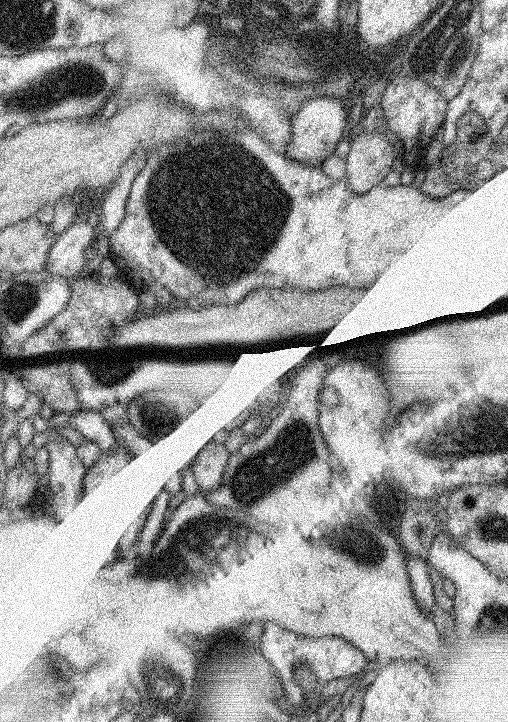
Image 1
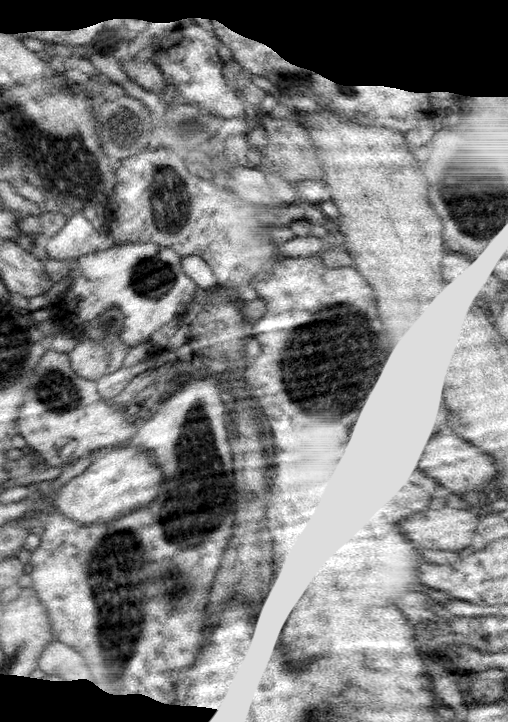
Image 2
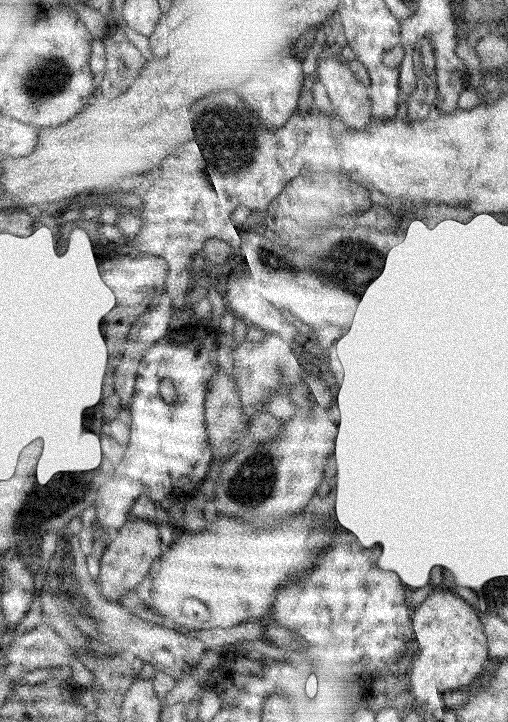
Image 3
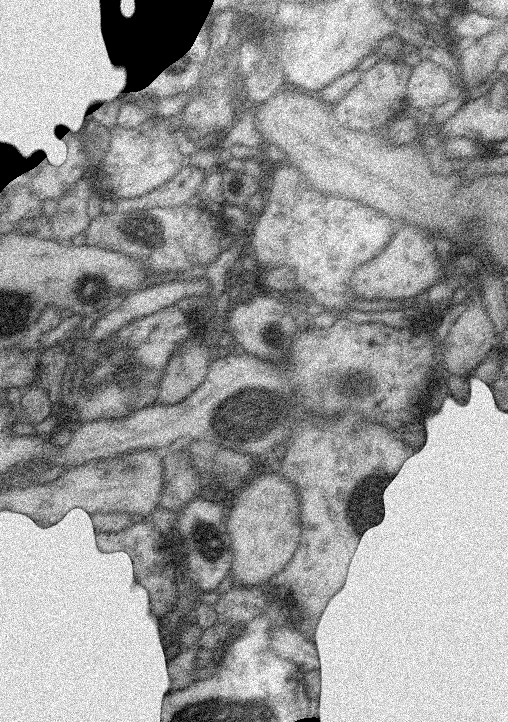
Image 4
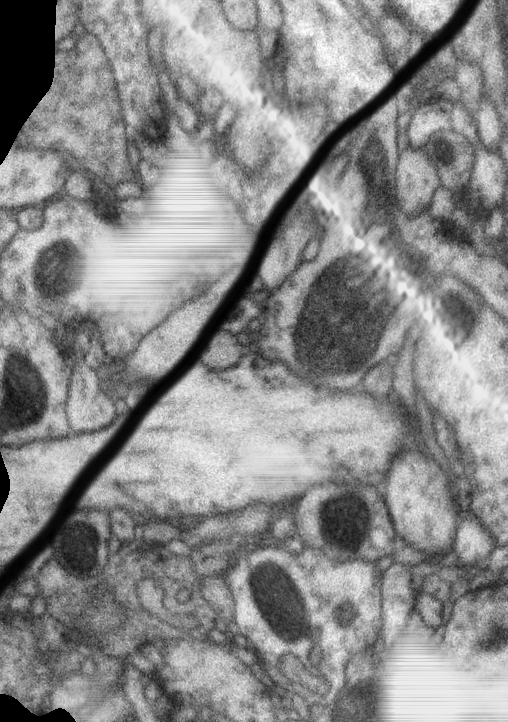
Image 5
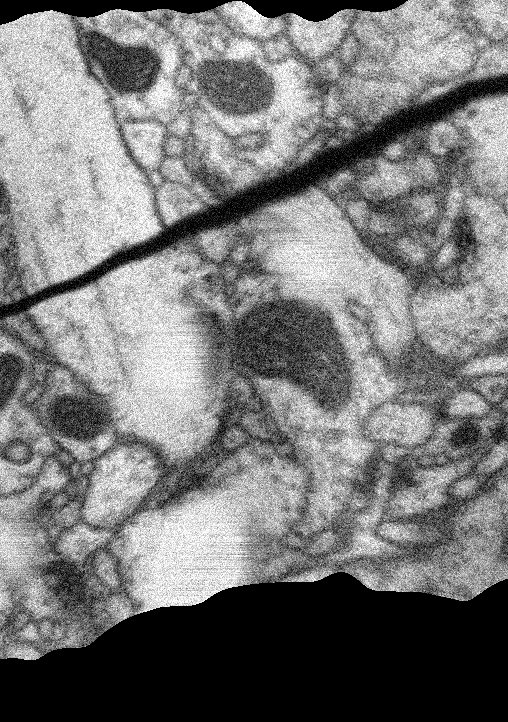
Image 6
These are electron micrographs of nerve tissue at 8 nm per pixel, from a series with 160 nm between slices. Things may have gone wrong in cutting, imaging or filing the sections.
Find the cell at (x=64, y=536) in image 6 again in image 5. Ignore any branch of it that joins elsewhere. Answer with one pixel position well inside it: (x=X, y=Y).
(x=473, y=542)

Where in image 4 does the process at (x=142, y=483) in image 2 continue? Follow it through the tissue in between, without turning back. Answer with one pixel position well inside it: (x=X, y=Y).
(x=263, y=523)

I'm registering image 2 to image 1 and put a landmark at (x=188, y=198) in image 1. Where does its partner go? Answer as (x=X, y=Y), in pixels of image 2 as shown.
(x=349, y=326)

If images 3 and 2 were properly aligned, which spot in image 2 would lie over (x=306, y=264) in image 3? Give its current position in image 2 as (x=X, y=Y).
(x=200, y=433)

